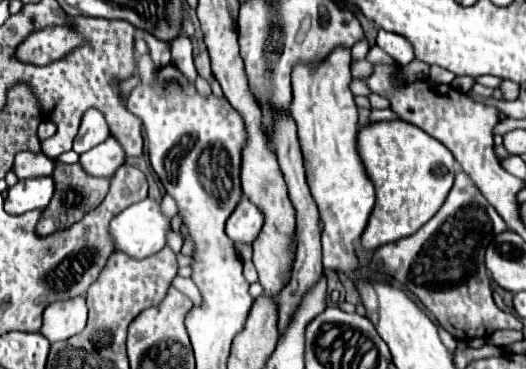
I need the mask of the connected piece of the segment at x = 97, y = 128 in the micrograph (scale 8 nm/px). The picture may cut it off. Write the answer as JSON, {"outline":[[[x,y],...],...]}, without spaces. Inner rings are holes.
{"outline":[[[90,109],[90,111],[86,111],[86,115],[82,119],[82,125],[74,139],[72,149],[78,155],[82,155],[82,153],[90,151],[92,147],[96,147],[98,143],[102,143],[104,139],[108,139],[108,125],[104,123],[104,117],[96,109]]]}

